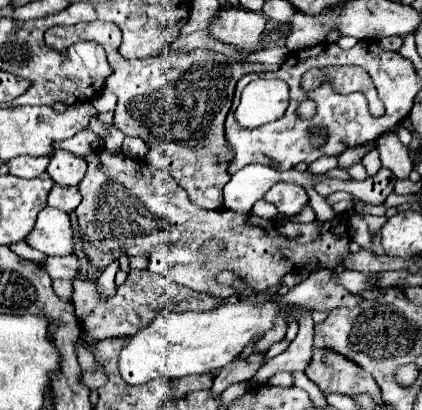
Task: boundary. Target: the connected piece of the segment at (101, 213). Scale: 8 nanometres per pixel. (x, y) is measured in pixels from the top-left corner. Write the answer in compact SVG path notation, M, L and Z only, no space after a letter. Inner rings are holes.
M97 148L85 160L89 168L85 178L79 182L83 200L75 212L85 240L85 252L97 268L105 268L111 260L119 258L125 248L127 256L147 256L151 272L163 274L191 290L209 292L215 298L227 298L233 290L215 282L215 274L219 270L233 270L253 288L267 290L281 284L287 274L307 270L307 264L313 258L321 262L319 268L335 268L345 256L349 256L349 224L343 216L315 220L319 226L319 238L309 244L297 244L295 240L279 234L272 220L253 214L231 210L217 212L195 206L187 192L181 190L167 172L155 170L143 160L135 160L125 154L111 154L105 148ZM207 240L219 240L223 244L221 254L203 254L201 248Z

